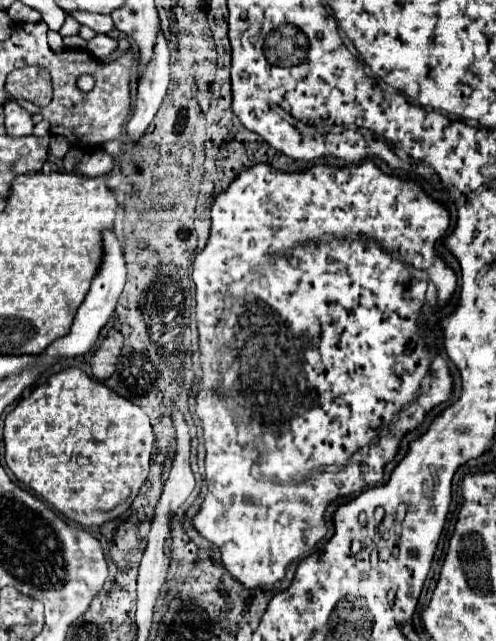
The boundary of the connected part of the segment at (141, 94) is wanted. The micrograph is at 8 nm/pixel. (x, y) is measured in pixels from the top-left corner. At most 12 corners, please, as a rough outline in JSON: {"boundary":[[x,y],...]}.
{"boundary":[[160,32],[150,68],[138,84],[126,124],[140,142],[166,96],[170,82],[166,40]]}

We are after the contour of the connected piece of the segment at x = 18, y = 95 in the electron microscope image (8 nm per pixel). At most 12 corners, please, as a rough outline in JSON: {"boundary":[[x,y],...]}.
{"boundary":[[26,66],[6,78],[12,99],[44,107],[52,100],[46,68]]}

